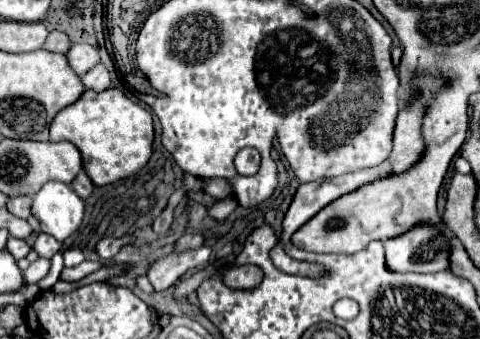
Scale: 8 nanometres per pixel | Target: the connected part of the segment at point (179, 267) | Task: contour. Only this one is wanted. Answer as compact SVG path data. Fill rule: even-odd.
M203 244L201 249L197 251L187 251L187 253L169 253L163 259L155 261L149 269L149 282L155 292L163 292L173 287L185 273L199 271L205 269L209 265L209 257L211 257L212 247ZM165 287L165 290L160 290Z

